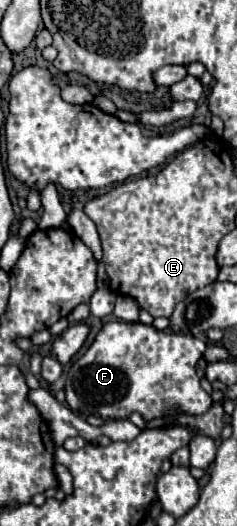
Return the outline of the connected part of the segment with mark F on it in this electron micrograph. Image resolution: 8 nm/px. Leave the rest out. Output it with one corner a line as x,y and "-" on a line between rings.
105,324
91,348
69,368
67,404
81,416
101,416
103,420
129,418
133,412
139,412
145,420
175,414
201,416
213,404
211,396
207,400
197,374
197,362
205,348
207,344
199,338
159,332
145,324

